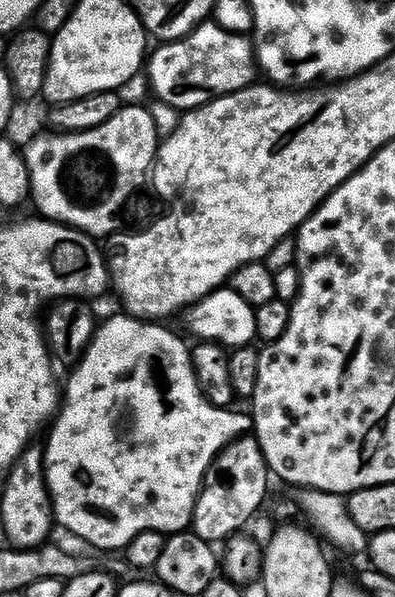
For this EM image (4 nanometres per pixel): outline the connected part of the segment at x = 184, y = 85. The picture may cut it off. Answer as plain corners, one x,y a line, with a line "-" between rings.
214,21
202,23
196,27
190,35
184,39
164,42
159,48
154,48
149,59
149,71
151,67
151,87
160,104
175,107
180,113
198,111
200,107
211,102
220,95
232,95
241,89
252,86
257,76
257,48
248,36
234,35
225,29
221,29

